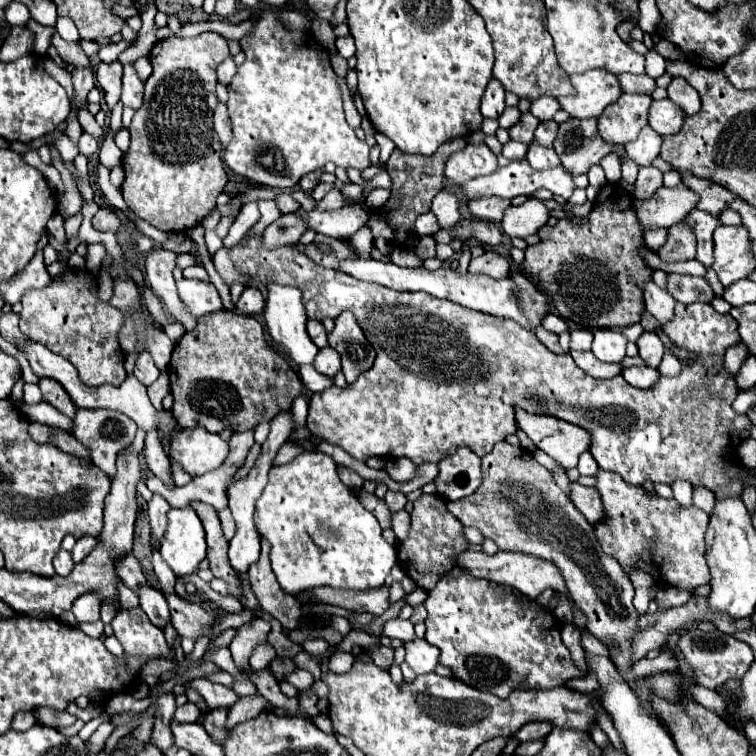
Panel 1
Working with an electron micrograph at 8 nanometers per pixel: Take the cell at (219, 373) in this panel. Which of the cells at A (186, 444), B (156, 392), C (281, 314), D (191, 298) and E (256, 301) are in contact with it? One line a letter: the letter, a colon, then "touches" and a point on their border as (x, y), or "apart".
A: touches (199, 425)
B: touches (168, 379)
C: touches (274, 346)
D: touches (209, 313)
E: touches (245, 314)

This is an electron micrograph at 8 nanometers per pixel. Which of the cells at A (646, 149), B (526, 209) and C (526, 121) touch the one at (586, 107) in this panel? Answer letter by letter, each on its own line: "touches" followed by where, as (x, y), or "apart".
A: apart
B: apart
C: apart

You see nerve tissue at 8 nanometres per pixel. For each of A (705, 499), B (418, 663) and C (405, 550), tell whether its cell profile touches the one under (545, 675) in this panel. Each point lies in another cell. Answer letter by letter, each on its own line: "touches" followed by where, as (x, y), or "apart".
A: apart
B: touches (436, 647)
C: touches (438, 580)

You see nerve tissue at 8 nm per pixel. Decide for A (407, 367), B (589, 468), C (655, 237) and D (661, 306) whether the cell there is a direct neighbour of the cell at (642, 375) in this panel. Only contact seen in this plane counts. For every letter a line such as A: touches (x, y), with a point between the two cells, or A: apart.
A: touches (638, 387)
B: apart
C: apart
D: apart

